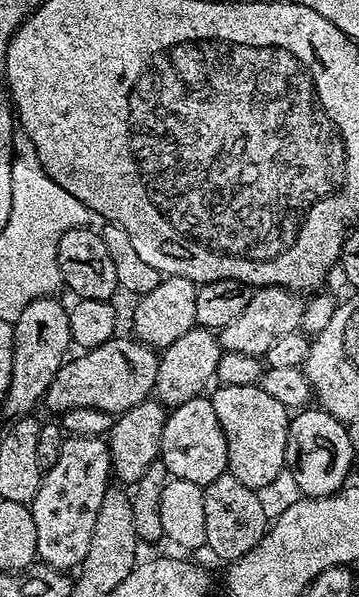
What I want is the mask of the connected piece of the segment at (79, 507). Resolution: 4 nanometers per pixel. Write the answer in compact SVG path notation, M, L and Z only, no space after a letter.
M46 483L30 504L37 524L39 559L55 570L67 573L83 563L89 551L93 528L109 483Z

